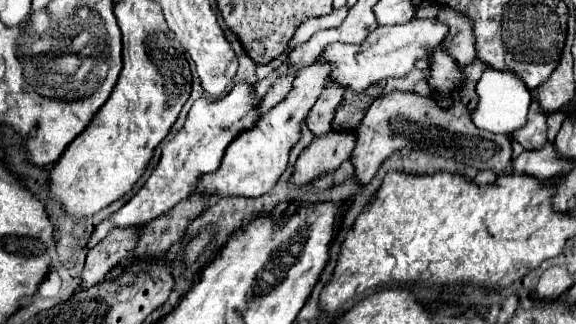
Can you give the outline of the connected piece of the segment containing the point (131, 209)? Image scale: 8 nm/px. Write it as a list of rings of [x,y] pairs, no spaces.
[[[238,82],[232,92],[216,102],[210,102],[206,98],[200,98],[192,104],[188,118],[182,126],[182,130],[164,144],[162,158],[152,172],[152,176],[146,180],[146,184],[110,218],[100,222],[96,230],[92,232],[90,240],[86,242],[84,250],[90,250],[100,240],[104,240],[112,230],[116,228],[140,228],[152,222],[152,218],[160,218],[160,214],[168,214],[176,202],[188,198],[192,188],[198,182],[200,174],[208,174],[218,170],[222,154],[226,146],[242,132],[256,124],[256,100],[250,94],[252,86],[248,82]]]

